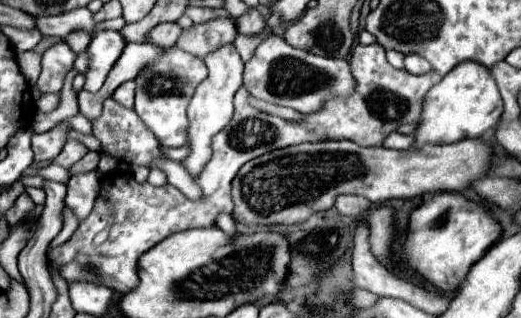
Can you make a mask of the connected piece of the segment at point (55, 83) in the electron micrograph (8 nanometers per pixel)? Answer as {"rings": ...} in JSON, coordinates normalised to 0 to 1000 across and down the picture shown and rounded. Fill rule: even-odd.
{"rings":[[[127,135],[100,142],[81,173],[81,230],[69,255],[69,274],[84,292],[111,292],[119,280],[127,230],[138,217],[146,173],[134,160]]]}

